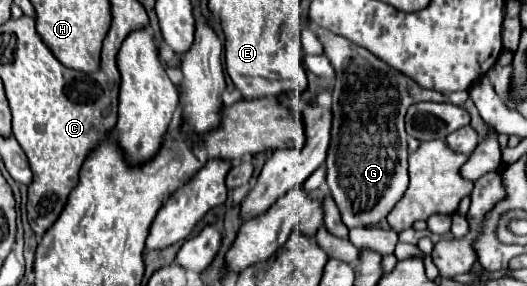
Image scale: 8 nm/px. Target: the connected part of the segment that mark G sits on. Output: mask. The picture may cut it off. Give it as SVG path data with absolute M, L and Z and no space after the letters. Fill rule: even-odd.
M306 19L306 27L316 33L318 41L324 47L324 55L330 59L336 71L336 81L332 89L332 139L326 157L326 185L330 187L330 195L334 197L342 223L352 229L360 225L372 225L384 219L392 207L400 201L404 191L408 189L408 145L406 145L406 131L404 131L404 115L408 105L418 101L436 101L444 103L446 97L438 91L426 91L416 85L410 77L402 75L400 71L392 69L378 57L374 57L364 47L354 45L342 35L330 33L314 25L314 21Z

